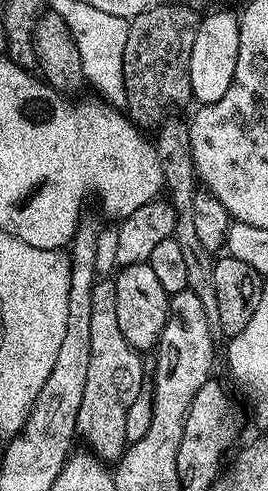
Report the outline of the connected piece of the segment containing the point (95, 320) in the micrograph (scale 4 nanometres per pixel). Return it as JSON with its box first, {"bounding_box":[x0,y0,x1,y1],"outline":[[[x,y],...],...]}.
{"bounding_box":[77,280,144,463],"outline":[[[95,280],[92,287],[92,351],[88,359],[88,379],[84,379],[84,399],[80,399],[77,436],[86,440],[85,448],[103,463],[117,462],[126,451],[128,411],[144,392],[142,357],[120,331],[116,319],[116,283]]]}

